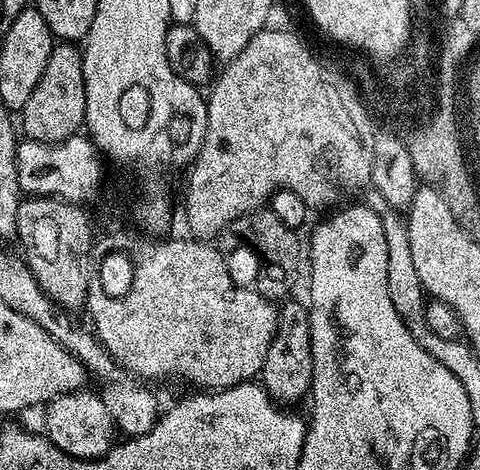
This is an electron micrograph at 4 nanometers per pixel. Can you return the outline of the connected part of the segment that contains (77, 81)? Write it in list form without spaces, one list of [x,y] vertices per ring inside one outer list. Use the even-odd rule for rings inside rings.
[[[60,41],[53,46],[46,61],[46,69],[30,93],[22,112],[23,134],[39,143],[61,143],[77,134],[85,126],[86,81],[82,73],[84,60],[81,48],[72,41]]]

